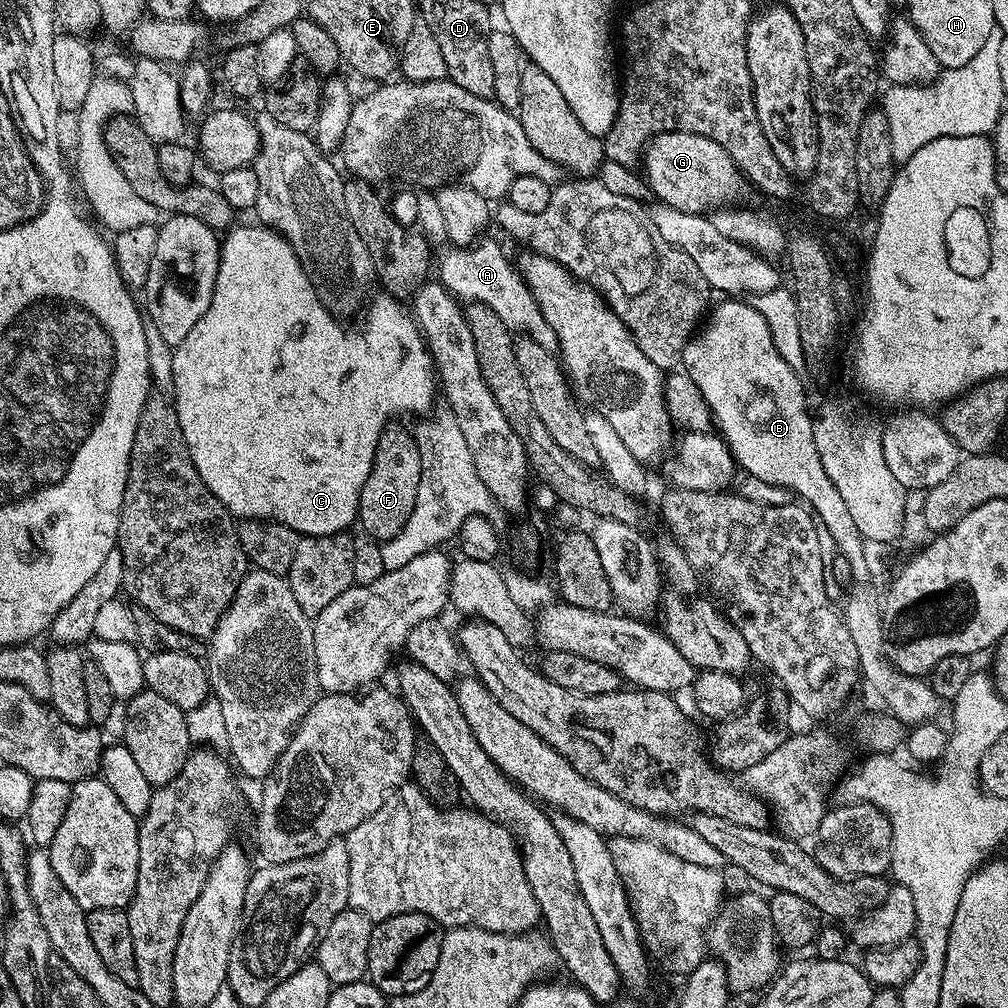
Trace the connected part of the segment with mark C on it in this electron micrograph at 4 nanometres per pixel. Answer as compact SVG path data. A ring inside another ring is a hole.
M255 226L256 228L239 228L233 227L231 231L223 237L220 245L220 265L218 266L218 278L214 286L214 294L210 298L210 306L206 306L206 314L202 314L202 318L198 318L198 322L194 322L194 330L190 330L190 334L186 334L186 338L182 338L182 342L175 345L172 353L172 361L174 362L174 410L178 414L178 426L182 426L182 438L186 438L186 446L190 450L190 458L196 467L196 473L202 478L202 482L206 482L206 486L210 490L210 494L214 494L222 502L222 506L226 506L233 517L240 520L273 520L279 524L290 526L290 530L294 530L300 536L325 536L326 534L334 534L335 532L343 532L351 529L354 524L354 513L360 506L360 491L366 482L366 478L372 469L374 462L374 454L378 446L378 438L384 433L385 428L389 427L390 422L395 416L404 416L407 412L424 412L432 402L432 395L437 395L438 380L434 375L434 365L432 355L428 352L428 346L424 343L424 337L420 335L420 330L416 326L416 321L412 318L412 313L407 307L404 308L399 299L387 294L376 296L372 300L372 305L368 309L365 307L364 312L364 329L359 332L356 328L347 328L344 324L339 324L337 317L333 315L327 304L320 299L320 295L316 293L316 288L310 282L310 278L306 278L306 270L302 270L302 262L298 262L298 254L294 254L294 250L290 246L290 242L286 242L286 238L280 233L267 226Z

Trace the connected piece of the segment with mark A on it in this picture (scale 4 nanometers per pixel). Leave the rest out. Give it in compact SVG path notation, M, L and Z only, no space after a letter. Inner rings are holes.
M481 239L473 245L449 247L438 260L439 283L457 299L484 304L494 310L509 332L525 333L530 323L530 293L515 265L494 240Z

